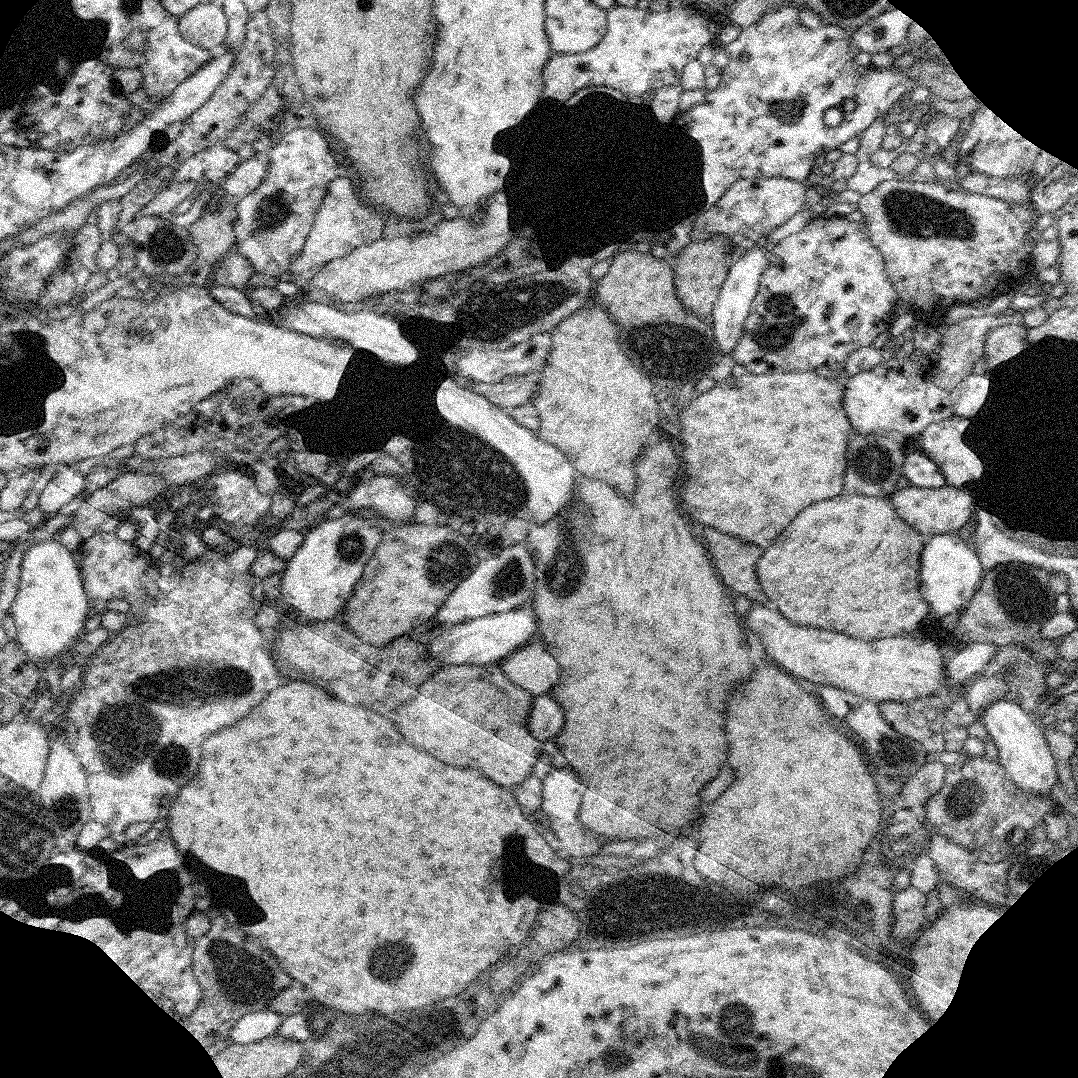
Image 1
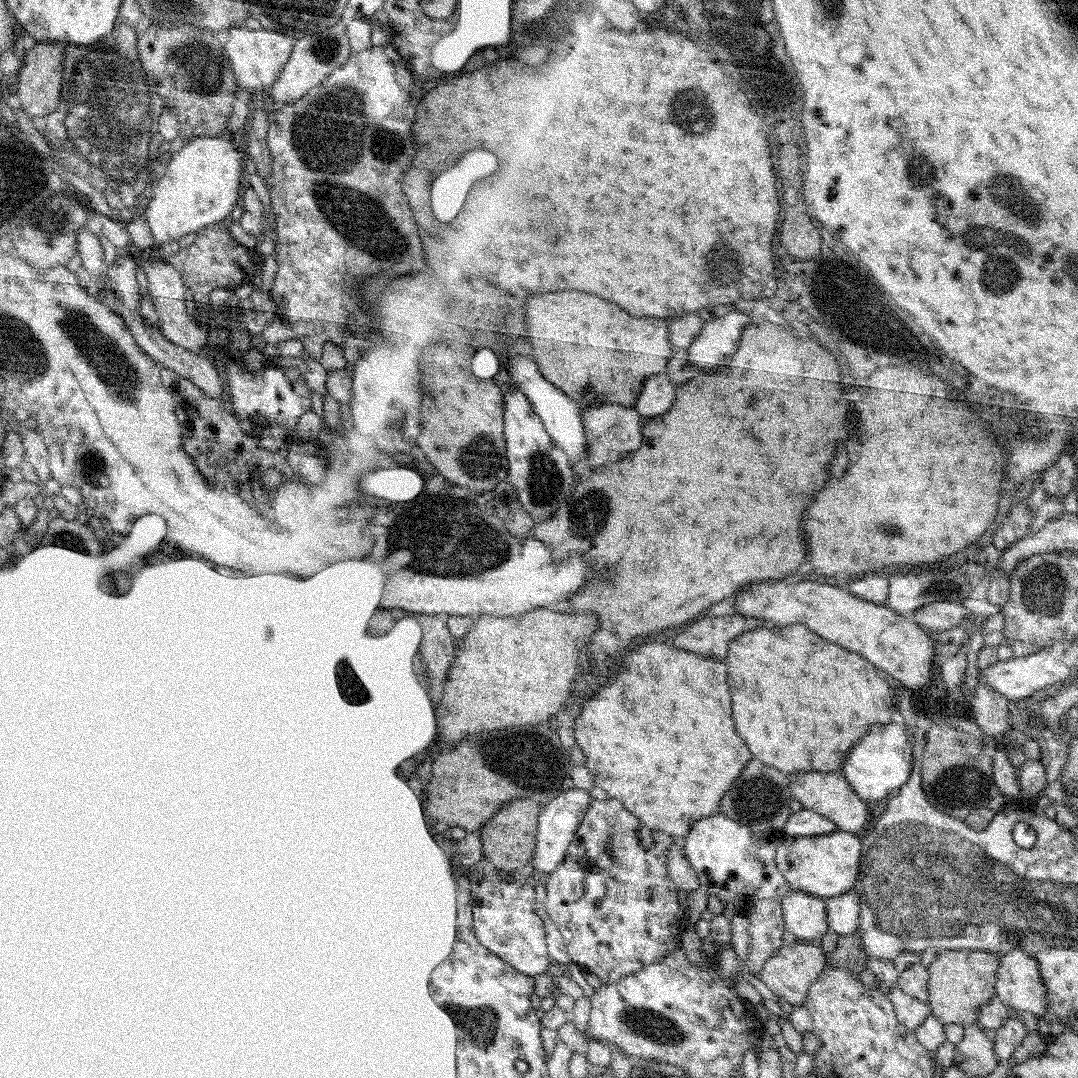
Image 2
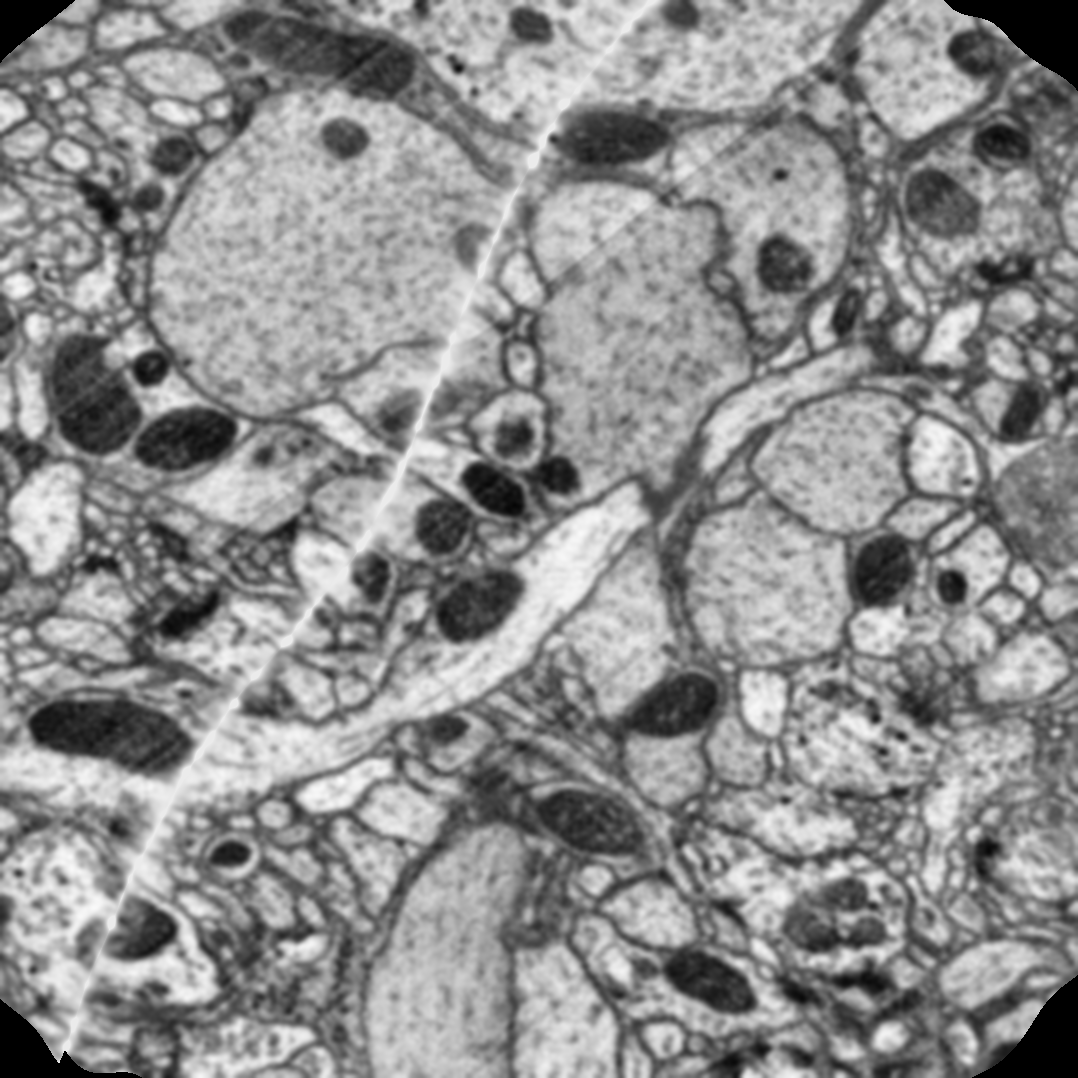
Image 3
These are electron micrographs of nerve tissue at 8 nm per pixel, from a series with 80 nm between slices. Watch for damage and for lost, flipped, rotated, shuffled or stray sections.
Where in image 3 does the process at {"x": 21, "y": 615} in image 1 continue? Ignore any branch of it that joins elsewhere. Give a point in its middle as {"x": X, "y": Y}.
{"x": 44, "y": 512}

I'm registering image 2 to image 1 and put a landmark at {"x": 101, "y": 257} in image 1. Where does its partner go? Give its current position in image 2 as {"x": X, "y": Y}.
{"x": 17, "y": 499}

